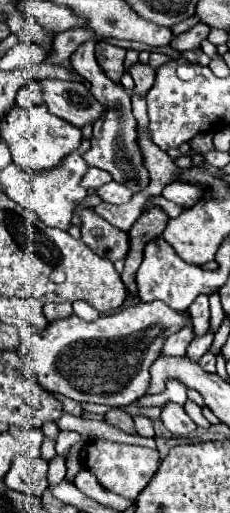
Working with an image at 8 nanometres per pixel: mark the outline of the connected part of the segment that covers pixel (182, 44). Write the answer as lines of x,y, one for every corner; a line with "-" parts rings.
198,22
198,24
196,24
194,28
190,28
188,32
176,36
170,46
172,46
174,50
180,50
180,52
196,50
196,48
200,48
200,42
208,36
208,32
210,32
210,28
206,28
202,22

